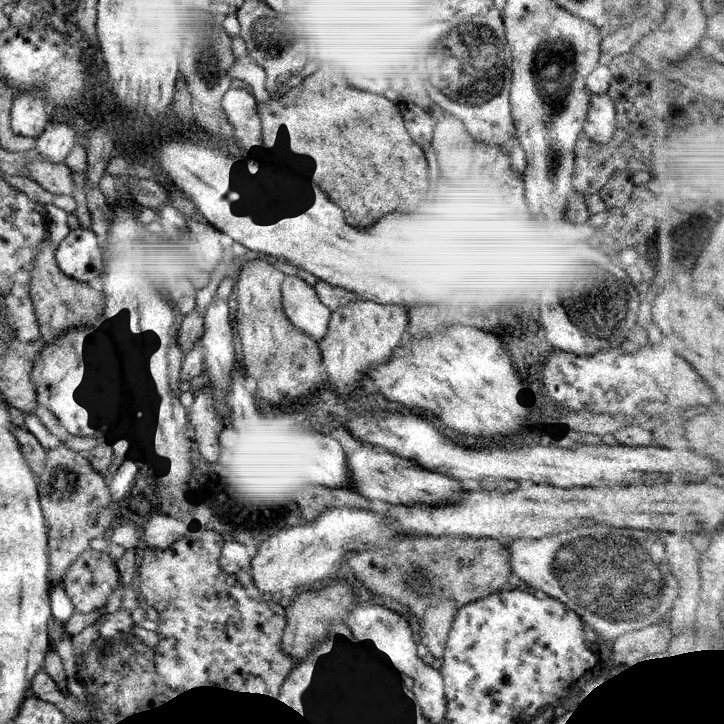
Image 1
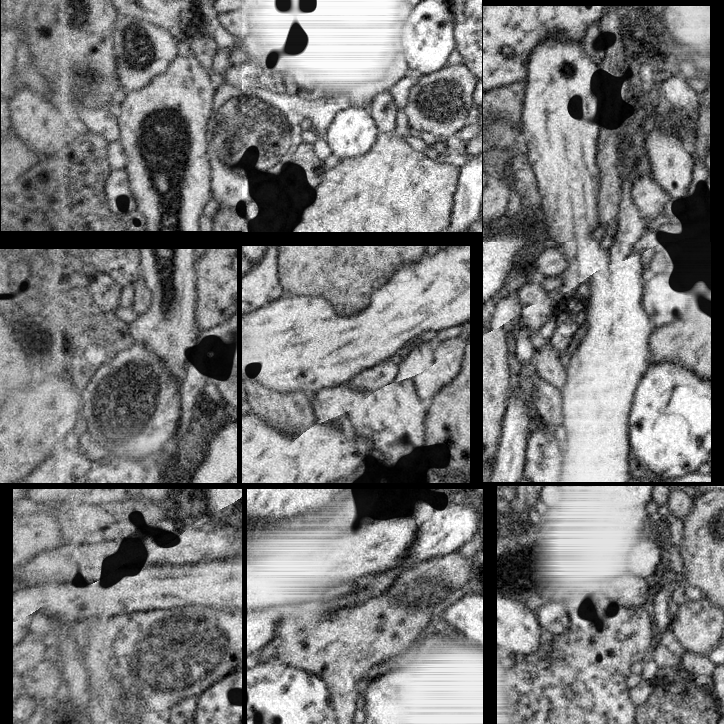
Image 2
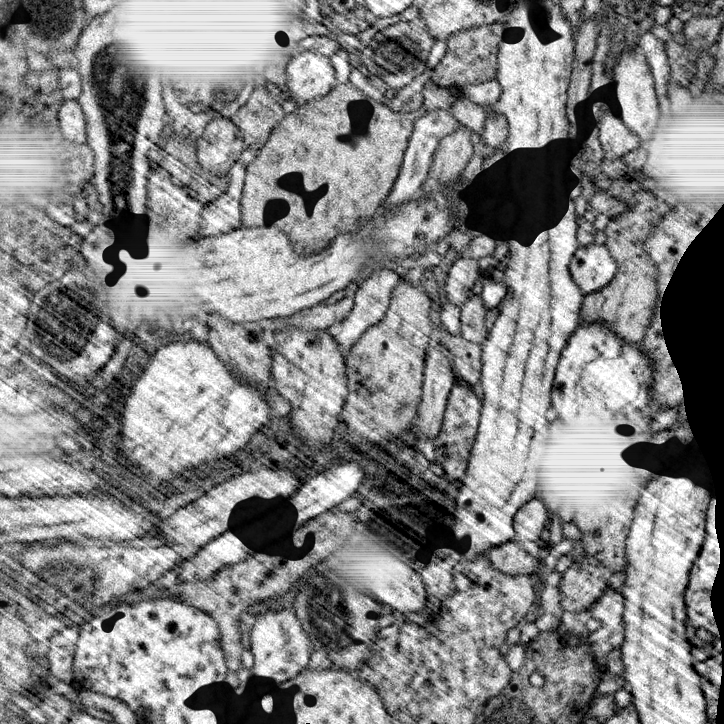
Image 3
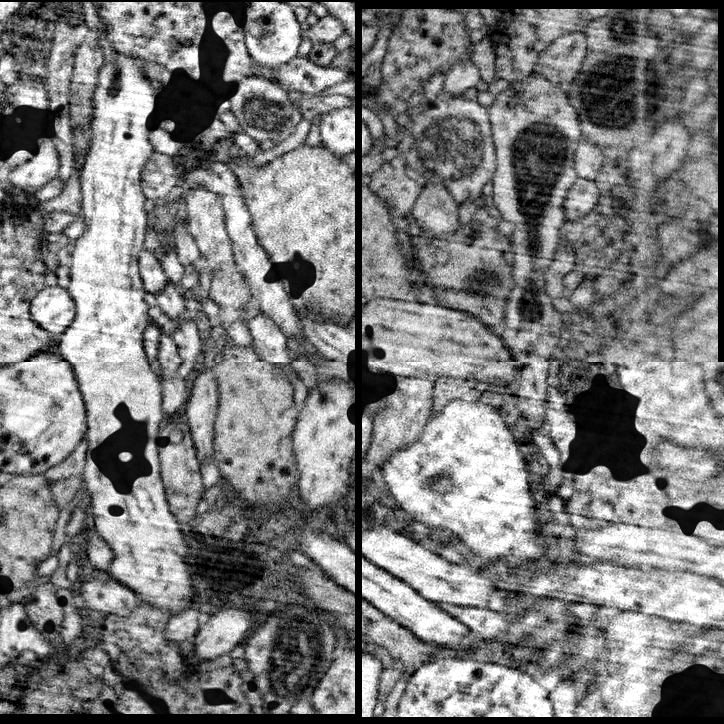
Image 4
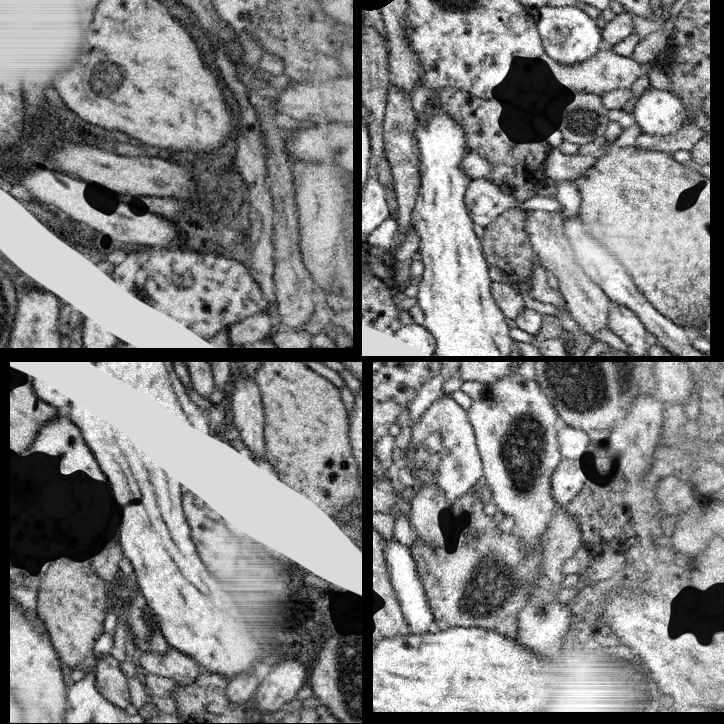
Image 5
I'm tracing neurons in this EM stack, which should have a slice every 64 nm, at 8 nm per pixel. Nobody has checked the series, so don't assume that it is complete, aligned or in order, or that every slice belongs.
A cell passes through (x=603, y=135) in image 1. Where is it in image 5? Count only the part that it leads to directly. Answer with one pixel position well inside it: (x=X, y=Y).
(x=566, y=478)

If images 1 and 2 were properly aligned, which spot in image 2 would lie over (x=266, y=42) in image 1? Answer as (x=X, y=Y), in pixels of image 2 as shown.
(x=448, y=103)

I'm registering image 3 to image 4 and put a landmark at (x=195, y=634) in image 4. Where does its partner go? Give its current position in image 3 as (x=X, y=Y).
(x=430, y=595)

